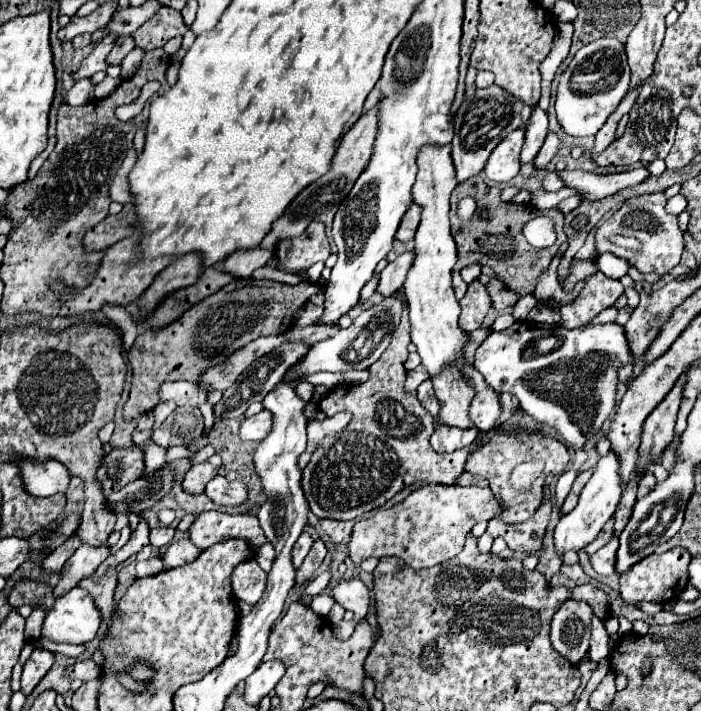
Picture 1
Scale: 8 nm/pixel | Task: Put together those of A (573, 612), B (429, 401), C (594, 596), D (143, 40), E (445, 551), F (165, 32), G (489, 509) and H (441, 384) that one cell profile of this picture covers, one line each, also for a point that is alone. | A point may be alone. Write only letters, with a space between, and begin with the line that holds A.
A
B
C
D F
E G
H

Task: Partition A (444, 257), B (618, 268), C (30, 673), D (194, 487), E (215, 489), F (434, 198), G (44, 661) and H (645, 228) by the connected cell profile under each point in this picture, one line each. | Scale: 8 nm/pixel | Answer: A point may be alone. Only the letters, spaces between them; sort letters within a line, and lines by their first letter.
A F
B
C G
D
E
H

